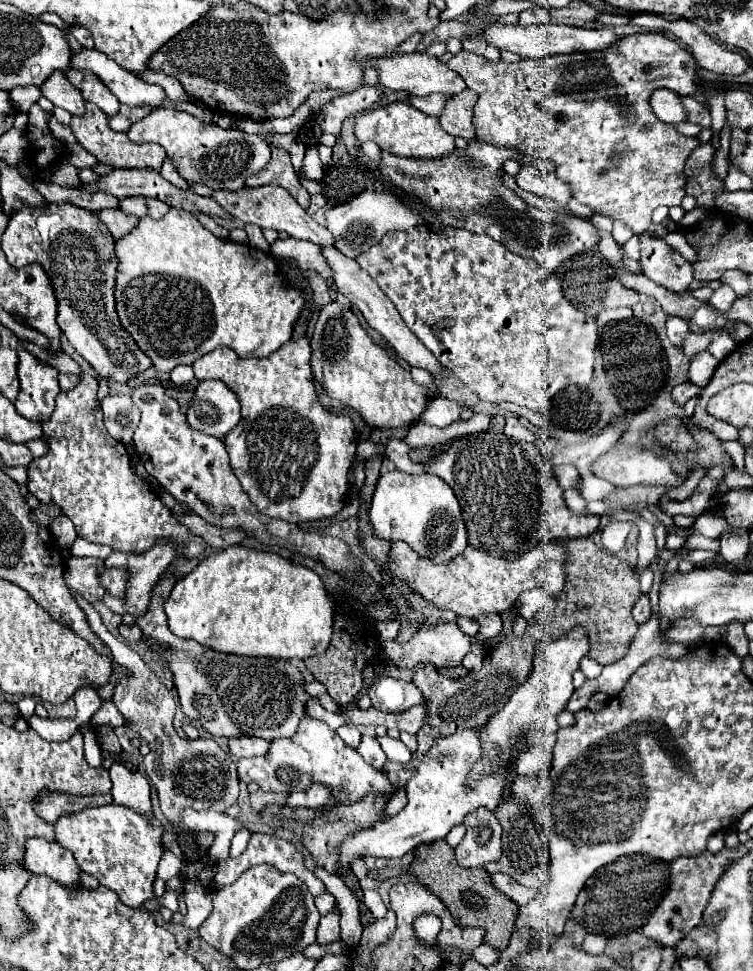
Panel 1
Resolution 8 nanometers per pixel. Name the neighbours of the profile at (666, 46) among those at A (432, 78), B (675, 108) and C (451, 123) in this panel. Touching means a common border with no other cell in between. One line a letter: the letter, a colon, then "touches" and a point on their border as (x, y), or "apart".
A: touches (458, 74)
B: touches (652, 109)
C: touches (473, 110)

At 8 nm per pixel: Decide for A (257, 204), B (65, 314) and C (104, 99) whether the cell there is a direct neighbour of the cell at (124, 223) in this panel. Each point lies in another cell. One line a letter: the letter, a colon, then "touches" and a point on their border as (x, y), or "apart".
A: apart
B: touches (105, 226)
C: apart

